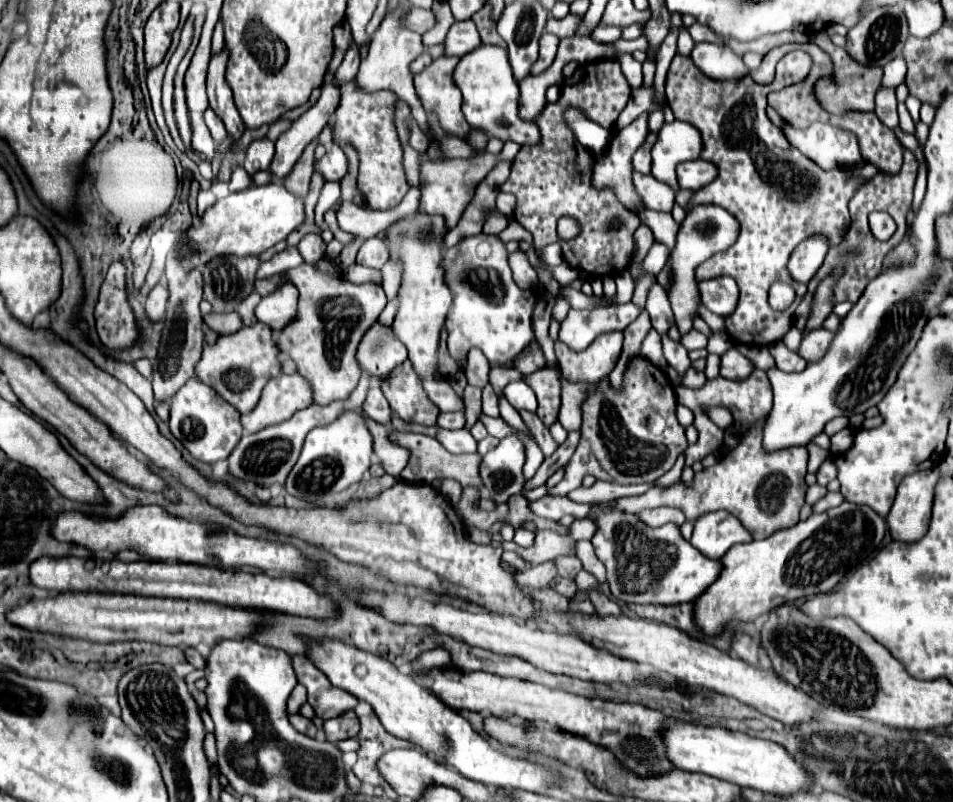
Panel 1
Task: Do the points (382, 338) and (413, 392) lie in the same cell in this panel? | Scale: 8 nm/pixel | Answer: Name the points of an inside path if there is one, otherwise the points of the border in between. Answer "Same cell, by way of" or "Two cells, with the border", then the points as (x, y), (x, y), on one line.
Two cells, with the border (377, 380), (384, 379), (392, 370), (394, 370), (394, 368), (396, 368), (396, 366), (403, 364), (408, 359)

